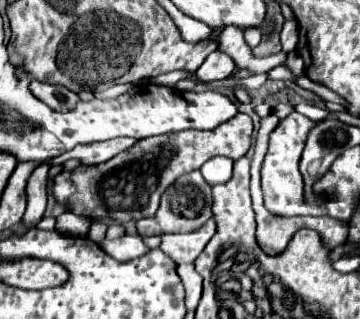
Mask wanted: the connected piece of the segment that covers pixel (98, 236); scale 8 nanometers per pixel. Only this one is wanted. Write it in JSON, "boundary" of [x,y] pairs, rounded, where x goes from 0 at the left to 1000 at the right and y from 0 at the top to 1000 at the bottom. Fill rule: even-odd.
{"boundary":[[[261,693],[250,708],[244,743],[256,755],[264,755],[267,762],[278,765],[292,746],[297,715],[300,708],[289,696]]]}

